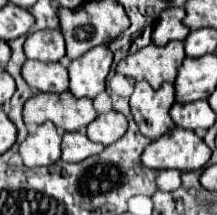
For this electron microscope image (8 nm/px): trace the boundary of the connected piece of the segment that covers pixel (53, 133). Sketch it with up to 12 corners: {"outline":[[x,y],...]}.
{"outline":[[46,121],[20,143],[26,167],[60,159],[60,133]]}

